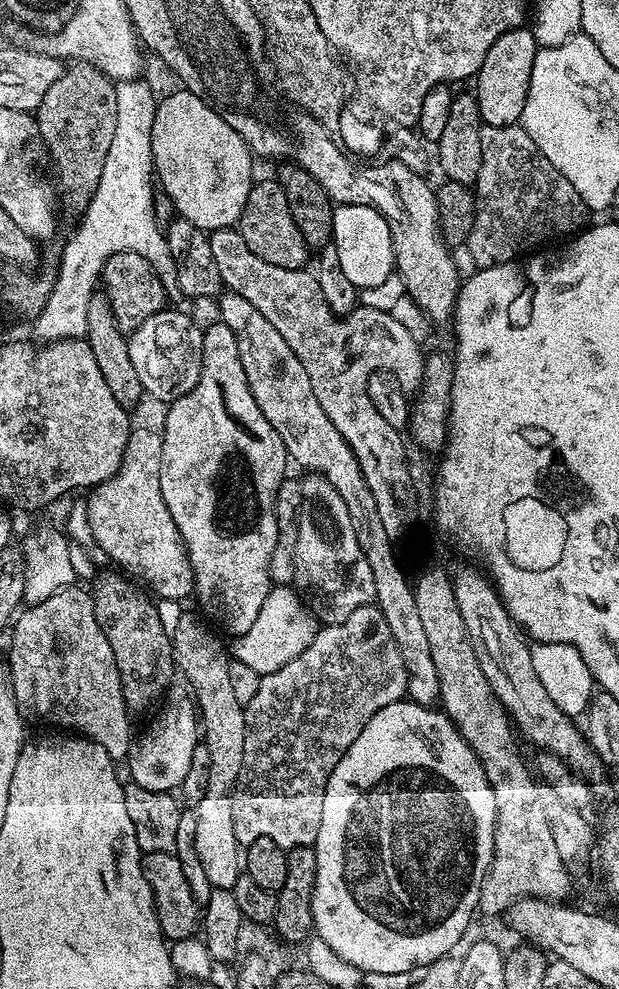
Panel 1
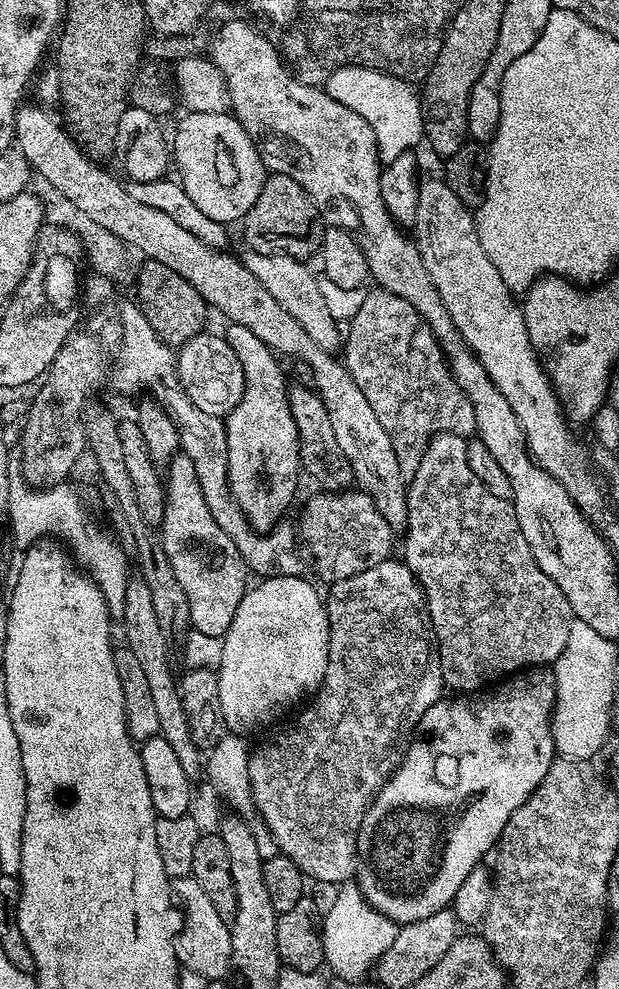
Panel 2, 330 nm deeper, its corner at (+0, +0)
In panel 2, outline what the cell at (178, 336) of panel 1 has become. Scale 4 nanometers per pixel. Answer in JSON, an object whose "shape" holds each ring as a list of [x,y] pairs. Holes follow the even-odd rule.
{"shape":[[[199,332],[194,338],[179,345],[176,352],[176,369],[182,382],[182,390],[186,390],[190,402],[194,402],[194,406],[198,406],[202,414],[214,414],[224,418],[234,410],[234,406],[238,406],[244,393],[242,362],[238,362],[238,354],[230,350],[223,335],[211,336],[210,332]]]}

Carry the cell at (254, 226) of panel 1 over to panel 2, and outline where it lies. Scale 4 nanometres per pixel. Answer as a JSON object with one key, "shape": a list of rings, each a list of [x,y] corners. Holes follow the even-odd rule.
{"shape":[[[271,173],[262,186],[262,194],[250,206],[242,221],[247,247],[258,254],[282,254],[297,258],[315,257],[324,241],[325,223],[310,194],[286,174]]]}

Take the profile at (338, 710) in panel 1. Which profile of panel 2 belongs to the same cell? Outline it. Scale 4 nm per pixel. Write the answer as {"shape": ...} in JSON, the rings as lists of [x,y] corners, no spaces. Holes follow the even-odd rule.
{"shape":[[[389,558],[378,562],[378,566],[370,566],[370,570],[362,570],[350,578],[335,581],[329,588],[332,589],[326,592],[326,603],[330,631],[328,634],[328,665],[324,680],[311,697],[312,705],[285,732],[278,733],[273,740],[266,741],[261,748],[251,749],[249,780],[255,811],[264,819],[264,824],[268,827],[273,842],[280,847],[277,848],[279,855],[290,858],[290,862],[294,862],[294,866],[301,868],[309,881],[332,882],[340,886],[351,881],[356,871],[358,863],[356,835],[362,826],[362,818],[366,810],[372,805],[372,799],[375,798],[380,788],[391,778],[392,773],[404,760],[404,753],[407,752],[409,744],[417,735],[422,714],[426,714],[426,710],[430,710],[434,702],[442,699],[446,689],[440,669],[440,650],[436,647],[436,635],[432,632],[428,606],[424,603],[424,592],[420,588],[420,583],[416,581],[416,575],[409,570],[407,564],[399,559]]]}

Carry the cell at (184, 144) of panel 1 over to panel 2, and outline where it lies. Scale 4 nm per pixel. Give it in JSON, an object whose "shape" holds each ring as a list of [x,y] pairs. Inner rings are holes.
{"shape":[[[188,112],[176,128],[176,137],[170,140],[174,168],[180,171],[179,183],[194,201],[194,206],[225,226],[243,221],[244,215],[254,206],[266,179],[266,169],[248,132],[228,112],[198,114]]]}

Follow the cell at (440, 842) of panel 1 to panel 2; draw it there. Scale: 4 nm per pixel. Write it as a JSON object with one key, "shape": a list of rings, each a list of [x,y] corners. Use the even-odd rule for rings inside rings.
{"shape":[[[543,667],[527,669],[523,674],[513,674],[481,691],[476,695],[456,694],[449,698],[442,698],[426,710],[420,719],[418,735],[409,744],[407,752],[404,753],[404,760],[398,765],[396,771],[377,792],[372,805],[366,810],[362,818],[362,826],[356,835],[356,858],[357,866],[354,873],[354,880],[361,890],[365,901],[373,910],[380,912],[396,925],[403,926],[422,922],[424,918],[430,918],[432,914],[438,914],[443,908],[449,907],[458,894],[458,886],[466,882],[470,870],[474,870],[481,863],[484,855],[495,849],[506,822],[510,822],[510,814],[530,798],[534,790],[546,778],[546,770],[550,770],[553,760],[557,759],[554,738],[552,737],[552,711],[556,705],[556,680],[551,671]]]}

